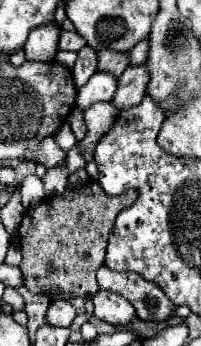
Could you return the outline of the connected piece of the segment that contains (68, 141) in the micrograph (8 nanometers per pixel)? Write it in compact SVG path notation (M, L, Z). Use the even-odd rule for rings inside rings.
M63 123L63 127L61 127L59 133L55 135L55 141L57 141L65 151L69 151L69 149L77 143L77 139L75 139L75 135L73 135L69 123Z

